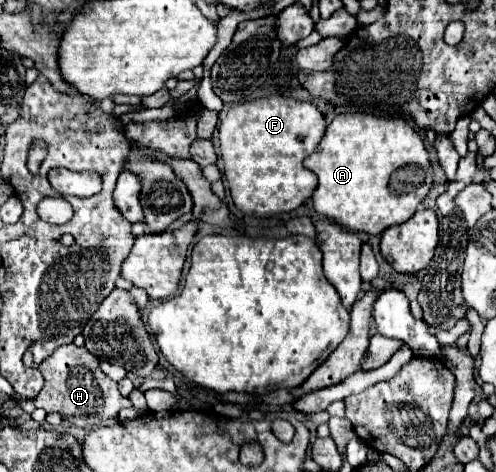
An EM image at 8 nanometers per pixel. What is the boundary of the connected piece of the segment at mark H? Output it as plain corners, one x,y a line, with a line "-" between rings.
74,344
60,346
50,358
40,364
40,372
46,384
38,398
34,398
36,408
46,410
48,414
58,412
64,420
84,430
92,430
104,420
116,418
122,408
132,406
130,400
118,392
118,384
100,370
100,362
88,350

